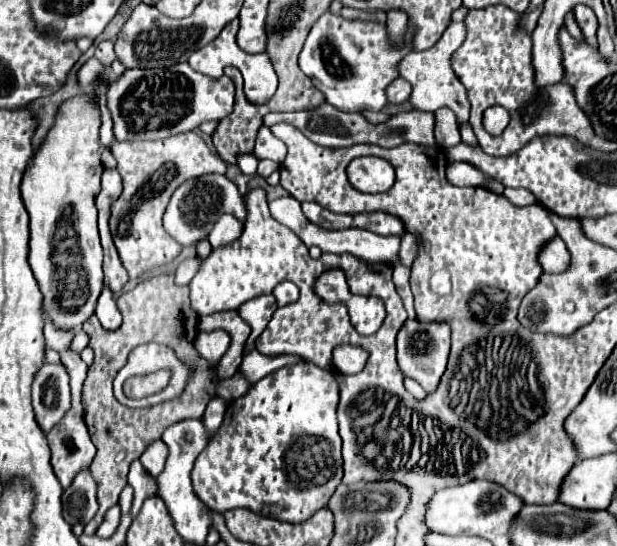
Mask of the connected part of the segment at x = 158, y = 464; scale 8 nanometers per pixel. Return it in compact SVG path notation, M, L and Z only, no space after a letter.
M156 440L152 442L146 452L140 456L140 462L142 466L156 478L162 470L164 470L164 464L166 464L166 458L168 458L168 446L162 442L162 440Z

